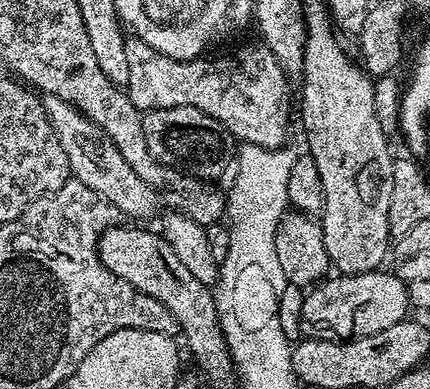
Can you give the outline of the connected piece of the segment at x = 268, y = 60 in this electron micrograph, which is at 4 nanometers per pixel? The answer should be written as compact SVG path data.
M135 35L129 36L126 40L126 64L130 66L130 79L126 86L126 92L130 103L134 103L134 107L141 111L161 109L162 107L198 107L198 111L206 111L206 115L218 119L218 123L222 123L222 127L229 129L237 142L266 147L267 149L279 149L287 142L284 140L288 137L288 116L290 116L291 113L293 116L294 113L294 93L293 90L292 93L288 90L288 81L290 81L289 74L285 73L284 68L278 63L274 51L270 51L268 46L263 43L255 44L256 45L242 46L233 57L216 57L213 61L208 61L209 59L179 61L178 59L170 59L166 55L162 55L156 51L154 47L150 47L146 43L139 41Z

